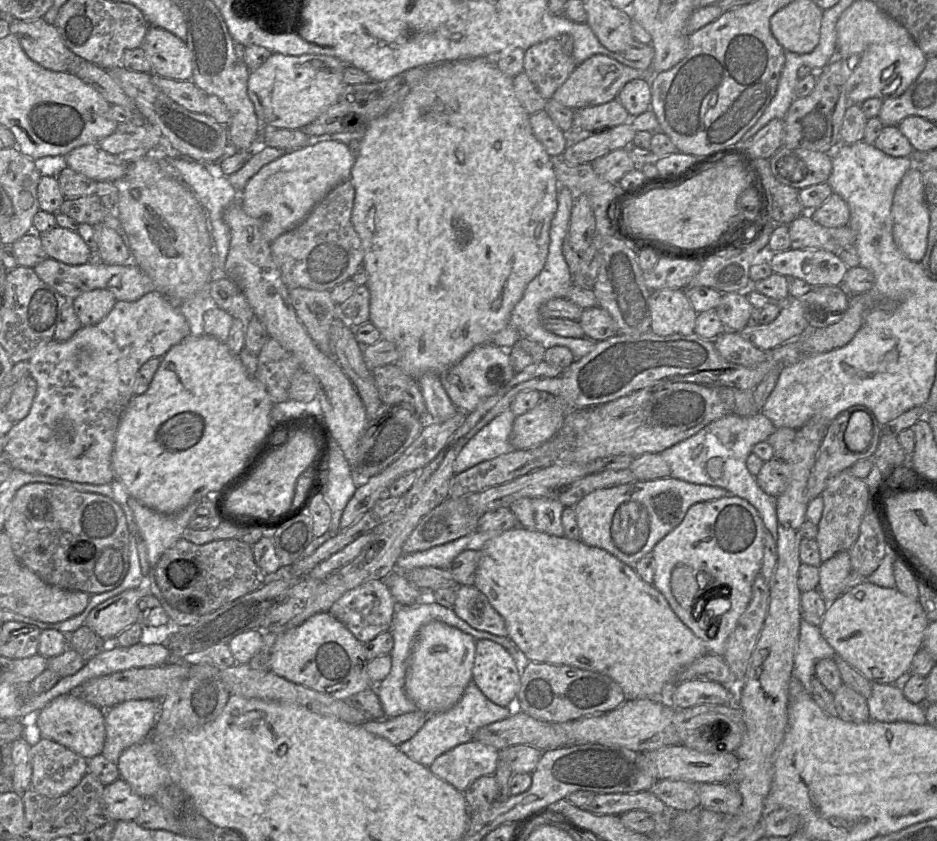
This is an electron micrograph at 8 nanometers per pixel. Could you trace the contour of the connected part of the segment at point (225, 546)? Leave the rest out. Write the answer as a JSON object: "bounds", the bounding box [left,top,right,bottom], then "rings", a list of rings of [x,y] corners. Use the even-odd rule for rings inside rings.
{"bounds":[156,538,268,616],"rings":[[[180,538],[161,555],[156,564],[157,585],[165,600],[183,613],[202,616],[216,611],[259,589],[268,581],[268,576],[255,563],[252,546],[239,539],[196,545]]]}

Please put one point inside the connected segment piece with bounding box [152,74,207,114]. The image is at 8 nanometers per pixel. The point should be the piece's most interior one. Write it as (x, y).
(185, 93)

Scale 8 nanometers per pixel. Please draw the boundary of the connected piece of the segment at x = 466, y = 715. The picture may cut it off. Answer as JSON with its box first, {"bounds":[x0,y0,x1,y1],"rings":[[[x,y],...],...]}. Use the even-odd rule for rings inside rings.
{"bounds":[398,681,514,767],"rings":[[[471,681],[467,685],[463,696],[454,707],[452,707],[448,711],[435,715],[430,715],[422,728],[411,739],[398,745],[398,747],[401,752],[403,752],[408,758],[413,760],[414,762],[429,767],[438,756],[446,753],[447,751],[453,749],[460,744],[473,740],[475,733],[480,728],[494,722],[509,718],[512,715],[514,714],[512,714],[507,707],[498,706],[497,704],[490,701],[476,686],[476,684]]]}

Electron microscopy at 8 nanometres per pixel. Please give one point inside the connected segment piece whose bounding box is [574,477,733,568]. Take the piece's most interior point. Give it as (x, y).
(628, 520)

